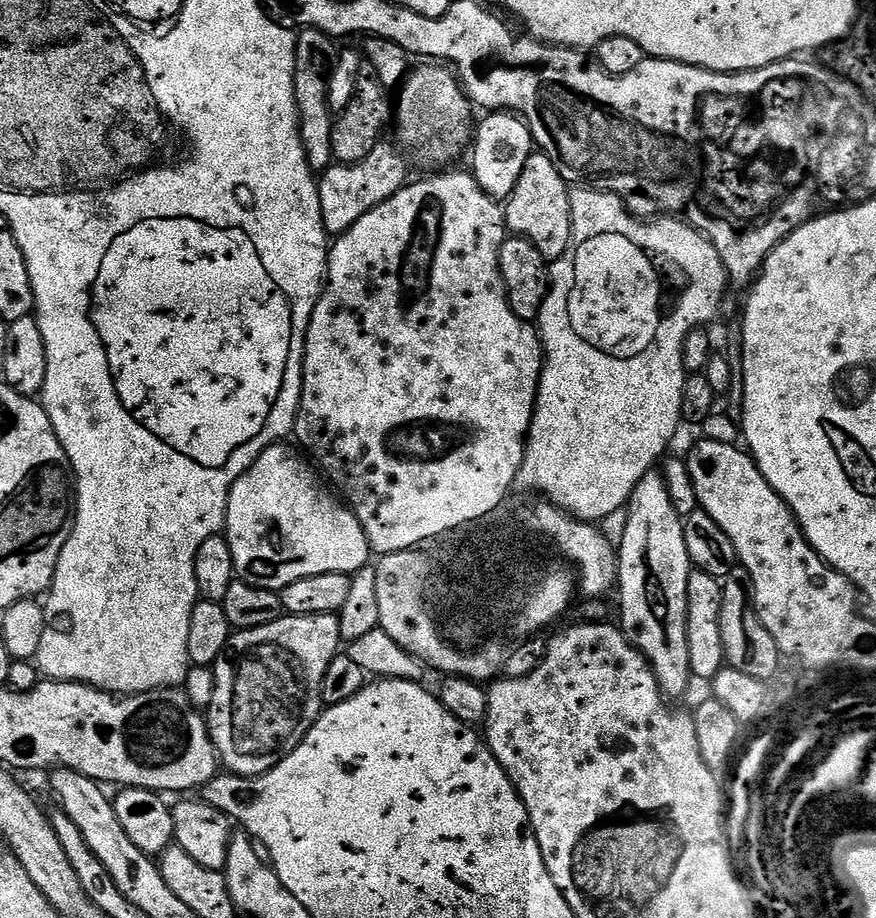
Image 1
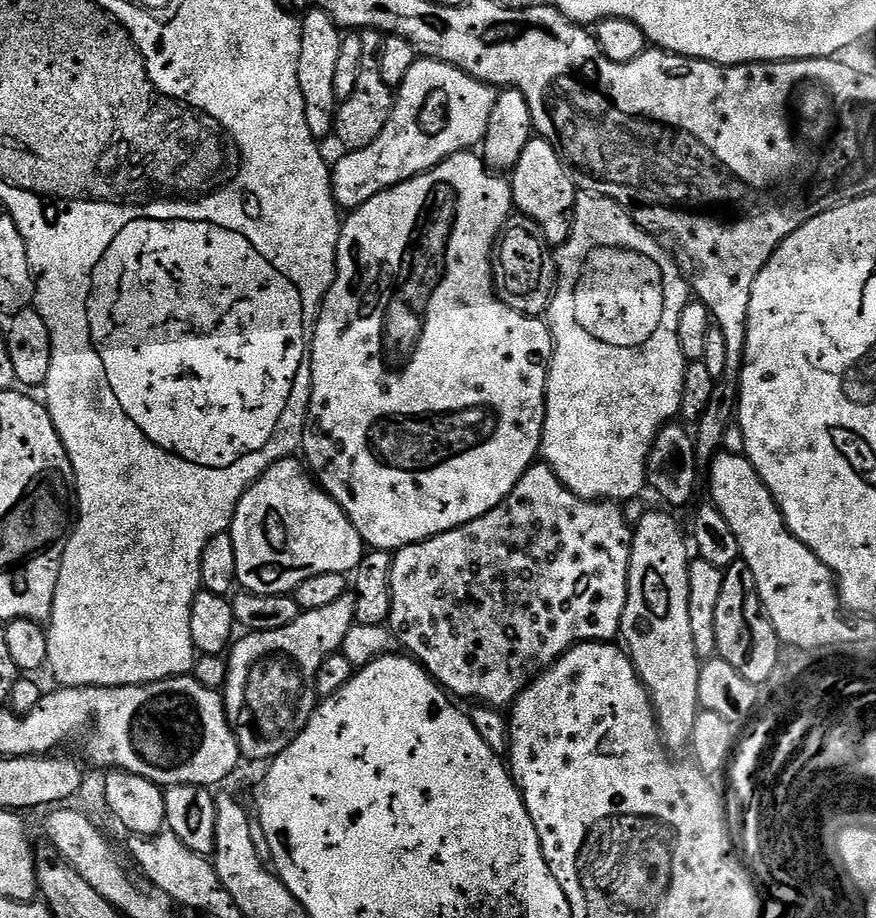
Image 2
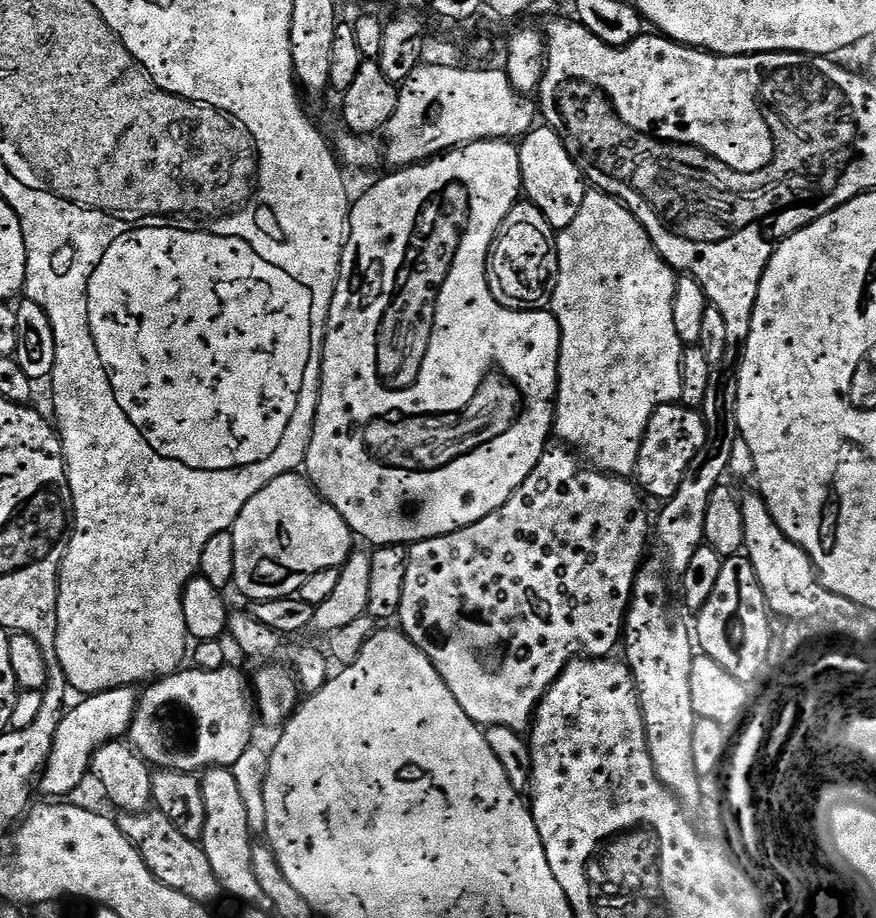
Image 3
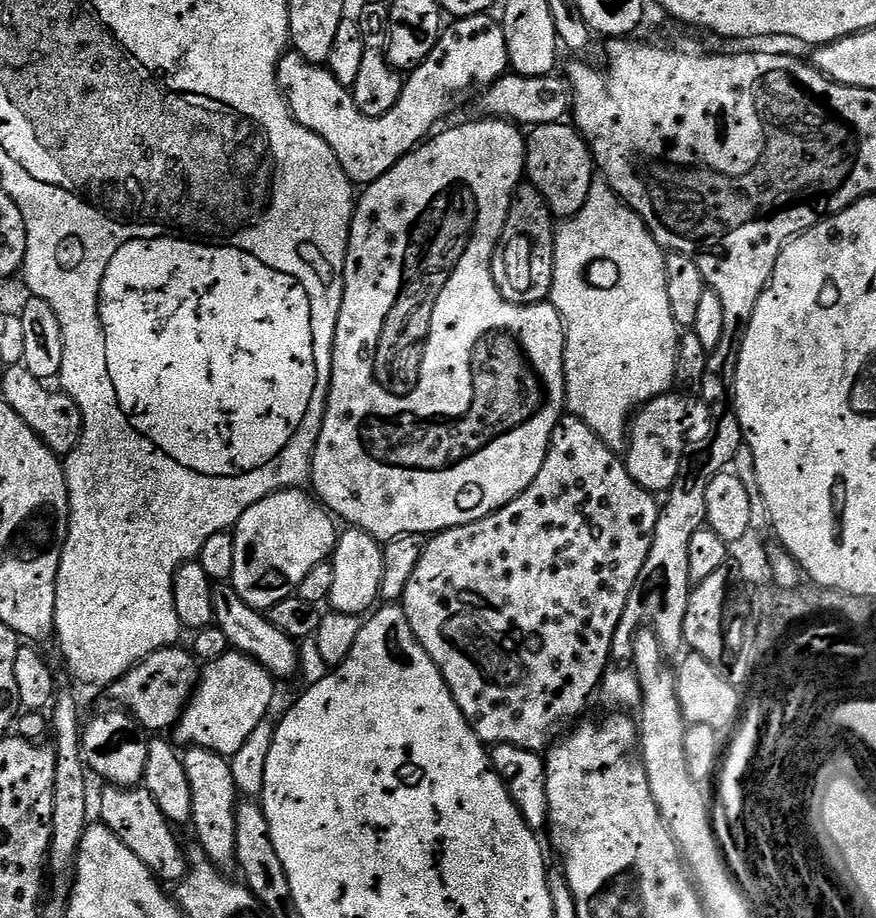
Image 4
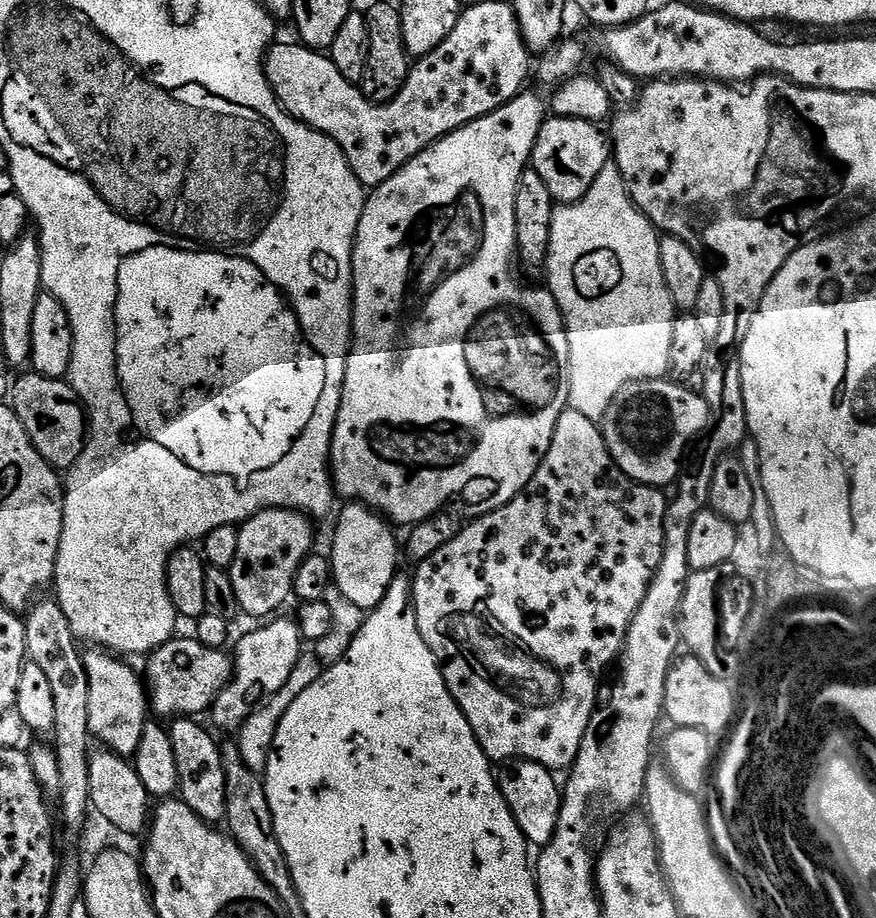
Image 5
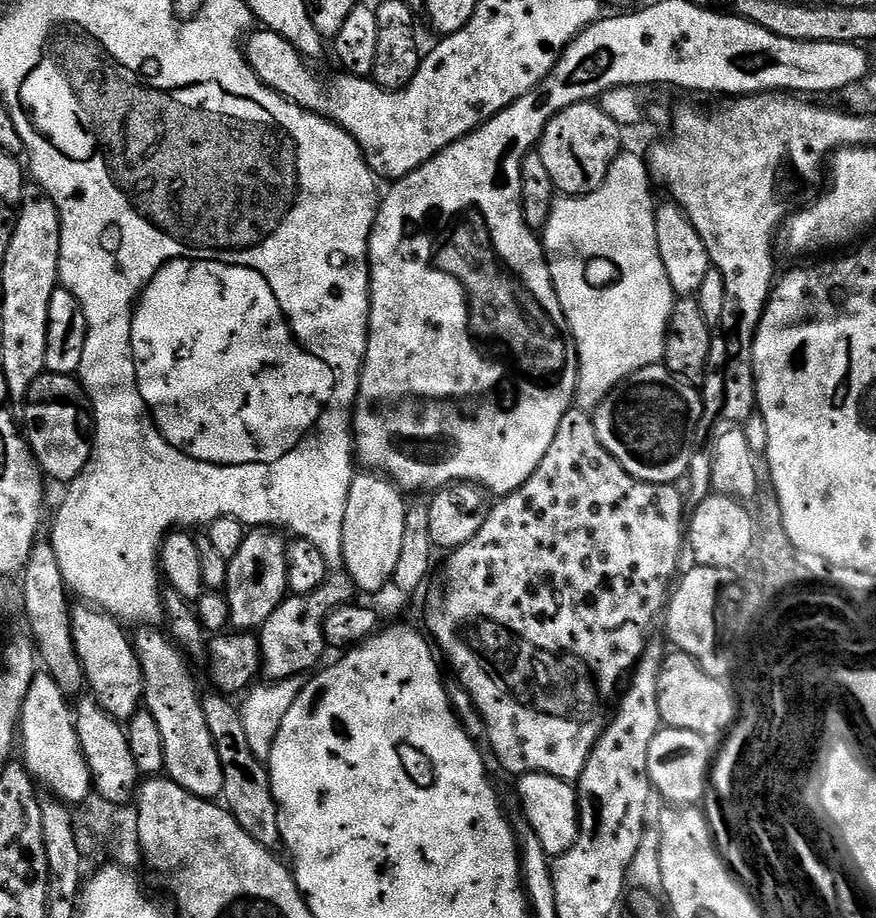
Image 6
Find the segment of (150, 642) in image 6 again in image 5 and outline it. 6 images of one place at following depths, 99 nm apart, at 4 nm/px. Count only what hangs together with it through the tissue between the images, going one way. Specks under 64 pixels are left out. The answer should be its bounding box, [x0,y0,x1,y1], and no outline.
[168,718,226,825]

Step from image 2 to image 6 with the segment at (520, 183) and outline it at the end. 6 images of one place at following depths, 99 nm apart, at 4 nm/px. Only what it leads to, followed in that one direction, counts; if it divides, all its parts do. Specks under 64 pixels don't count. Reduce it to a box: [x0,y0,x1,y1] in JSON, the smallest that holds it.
[538,103,622,196]

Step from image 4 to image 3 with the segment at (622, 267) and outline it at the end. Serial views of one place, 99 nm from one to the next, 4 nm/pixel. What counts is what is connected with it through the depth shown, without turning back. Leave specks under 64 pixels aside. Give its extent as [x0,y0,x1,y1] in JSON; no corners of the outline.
[550,190,685,477]

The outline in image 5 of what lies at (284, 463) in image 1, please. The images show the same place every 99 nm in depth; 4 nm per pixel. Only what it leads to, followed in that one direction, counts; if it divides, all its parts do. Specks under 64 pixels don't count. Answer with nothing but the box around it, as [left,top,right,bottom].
[230,508,313,618]

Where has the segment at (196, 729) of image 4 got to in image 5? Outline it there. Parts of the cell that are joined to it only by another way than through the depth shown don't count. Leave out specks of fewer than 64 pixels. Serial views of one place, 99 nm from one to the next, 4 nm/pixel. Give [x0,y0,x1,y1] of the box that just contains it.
[210,616,306,730]

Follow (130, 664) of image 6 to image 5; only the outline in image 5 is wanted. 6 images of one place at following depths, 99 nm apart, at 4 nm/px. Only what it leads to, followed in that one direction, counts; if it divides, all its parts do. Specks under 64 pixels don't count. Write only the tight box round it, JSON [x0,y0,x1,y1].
[83,646,150,758]

